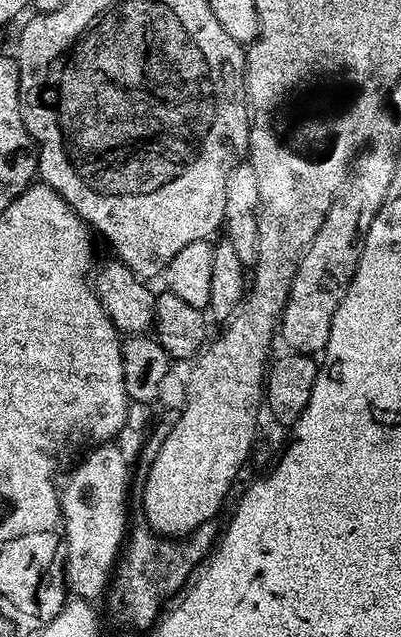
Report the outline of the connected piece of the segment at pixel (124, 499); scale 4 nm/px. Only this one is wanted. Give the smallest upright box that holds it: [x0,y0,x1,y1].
[59,443,131,599]

